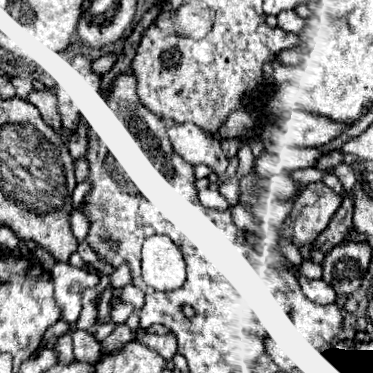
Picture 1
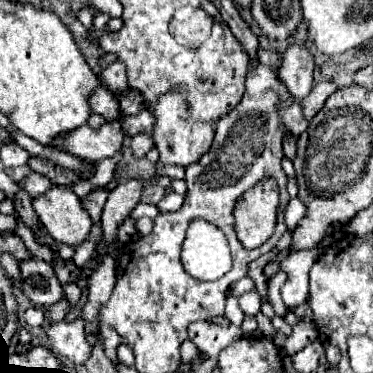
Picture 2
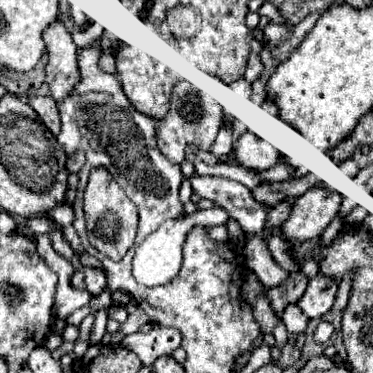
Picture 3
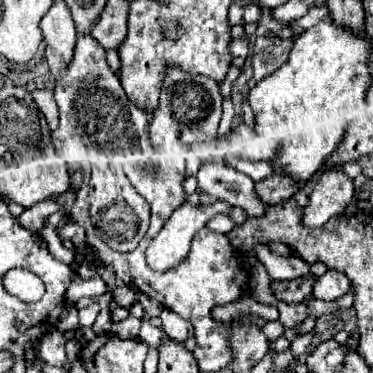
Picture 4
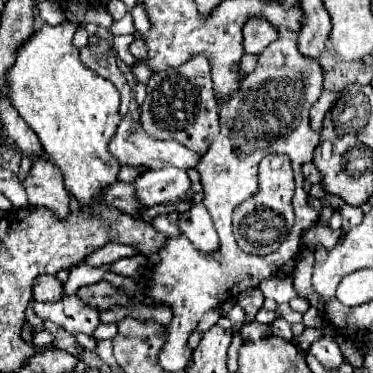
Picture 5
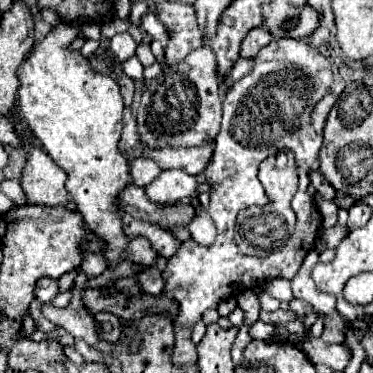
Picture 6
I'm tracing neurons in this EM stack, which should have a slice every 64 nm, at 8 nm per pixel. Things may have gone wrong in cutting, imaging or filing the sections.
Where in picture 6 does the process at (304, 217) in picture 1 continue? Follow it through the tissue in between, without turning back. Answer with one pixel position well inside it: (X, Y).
(42, 182)

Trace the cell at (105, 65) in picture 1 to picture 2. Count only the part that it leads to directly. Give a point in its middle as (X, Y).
(265, 57)

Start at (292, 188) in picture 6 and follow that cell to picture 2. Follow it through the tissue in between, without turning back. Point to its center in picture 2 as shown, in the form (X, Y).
(254, 216)

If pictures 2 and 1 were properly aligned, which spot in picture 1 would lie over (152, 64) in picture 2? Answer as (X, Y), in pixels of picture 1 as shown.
(230, 58)

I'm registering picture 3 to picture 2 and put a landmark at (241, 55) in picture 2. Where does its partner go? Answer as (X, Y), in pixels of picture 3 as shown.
(125, 63)

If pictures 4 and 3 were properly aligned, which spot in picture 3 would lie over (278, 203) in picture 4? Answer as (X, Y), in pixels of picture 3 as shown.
(269, 209)

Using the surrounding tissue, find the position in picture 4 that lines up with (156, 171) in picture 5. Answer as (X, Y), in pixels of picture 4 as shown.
(222, 169)

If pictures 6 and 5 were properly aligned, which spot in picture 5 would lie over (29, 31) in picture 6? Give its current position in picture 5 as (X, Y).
(29, 31)

